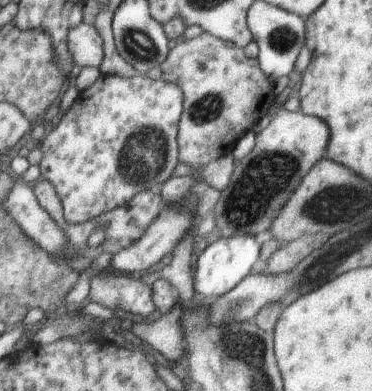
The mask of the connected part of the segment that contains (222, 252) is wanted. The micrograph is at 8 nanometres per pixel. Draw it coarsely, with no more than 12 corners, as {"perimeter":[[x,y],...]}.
{"perimeter":[[236,233],[208,245],[195,293],[223,298],[258,269],[263,238]]}

